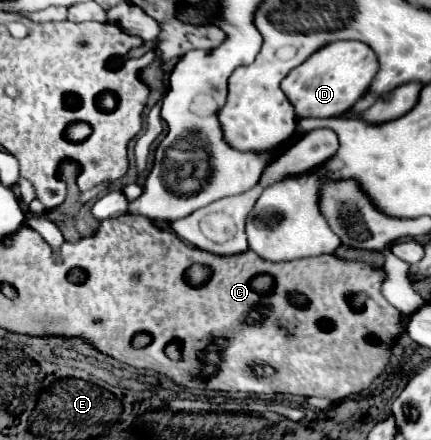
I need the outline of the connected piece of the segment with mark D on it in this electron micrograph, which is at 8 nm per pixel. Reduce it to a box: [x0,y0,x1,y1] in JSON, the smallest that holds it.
[281,41,377,117]

